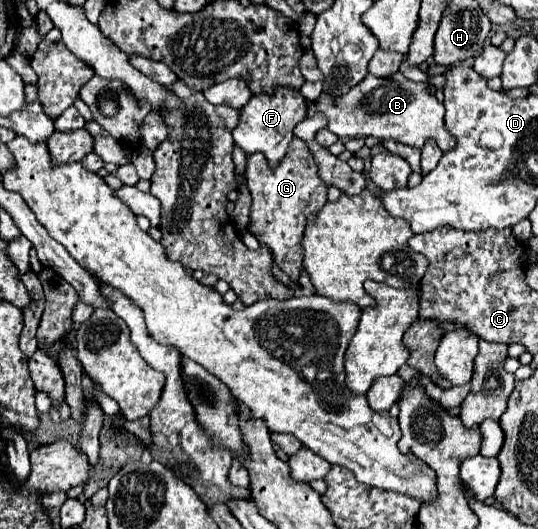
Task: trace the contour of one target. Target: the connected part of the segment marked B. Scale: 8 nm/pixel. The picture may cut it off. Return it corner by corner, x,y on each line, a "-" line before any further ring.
401,72
391,78
377,78
367,74
363,82
359,82
339,98
333,98
331,94
323,92
319,96
319,102
305,100
305,104
307,118
311,114
323,114
327,118
327,128
339,138
375,136
381,140
395,140
417,148
421,148
427,138
433,138
443,152
455,146
453,136
443,126
443,104
435,96
427,94
425,84
407,80

